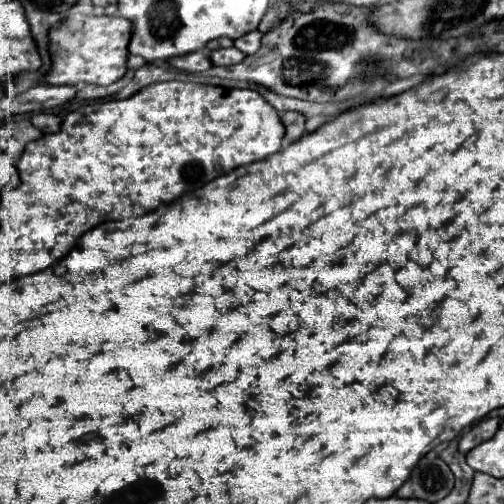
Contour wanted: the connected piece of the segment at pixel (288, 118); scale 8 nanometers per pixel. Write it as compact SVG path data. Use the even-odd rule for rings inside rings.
M284 111L282 121L286 127L286 143L292 143L304 135L304 115L298 111Z

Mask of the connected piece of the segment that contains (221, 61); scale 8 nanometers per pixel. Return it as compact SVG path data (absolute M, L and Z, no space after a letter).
M232 47L232 49L216 49L216 51L212 51L212 61L214 61L214 65L224 65L224 67L242 63L244 57L246 57L246 55L244 55L240 49L236 49L236 47Z

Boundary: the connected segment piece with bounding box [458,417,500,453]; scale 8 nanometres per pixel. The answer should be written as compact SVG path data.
M486 417L486 419L478 421L476 425L472 425L472 427L462 435L462 439L460 439L460 443L458 443L458 449L466 453L466 451L470 451L472 447L476 447L476 445L480 445L480 443L492 439L492 435L498 431L498 425L500 425L500 419L498 419L498 417Z

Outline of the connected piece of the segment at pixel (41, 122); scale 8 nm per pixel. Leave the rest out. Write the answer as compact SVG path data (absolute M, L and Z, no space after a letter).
M36 113L32 117L32 125L42 133L56 133L60 131L60 119L52 113Z

